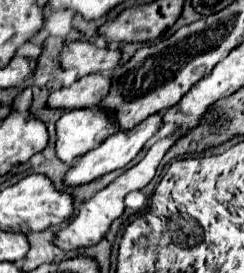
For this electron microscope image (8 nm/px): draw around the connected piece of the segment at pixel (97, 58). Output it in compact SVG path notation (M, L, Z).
M73 40L67 44L67 52L61 54L61 66L75 68L79 78L93 72L111 72L121 60L119 48L97 48L89 40Z

